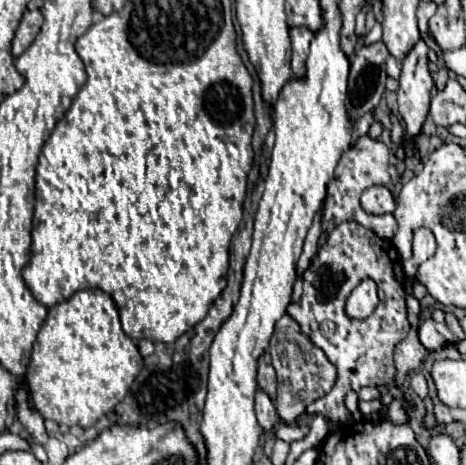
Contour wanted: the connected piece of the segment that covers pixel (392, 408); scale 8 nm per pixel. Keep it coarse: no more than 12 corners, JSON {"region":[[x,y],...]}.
{"region":[[393,400],[383,412],[395,424],[405,424],[407,416],[399,400]]}

